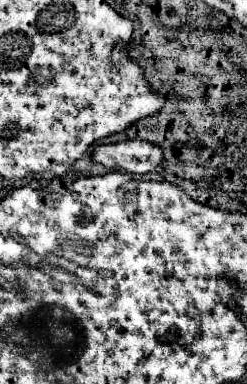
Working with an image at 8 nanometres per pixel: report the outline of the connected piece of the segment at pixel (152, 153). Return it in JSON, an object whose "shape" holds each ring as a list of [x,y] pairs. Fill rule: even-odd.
{"shape":[[[133,139],[113,145],[99,145],[93,151],[93,159],[105,167],[119,167],[127,173],[155,171],[163,161],[163,149],[155,143]]]}

